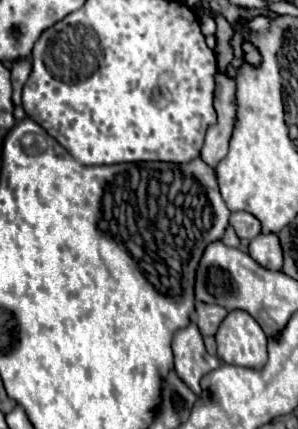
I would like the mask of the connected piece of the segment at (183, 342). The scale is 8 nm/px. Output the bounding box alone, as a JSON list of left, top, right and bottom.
[173,322,221,394]

